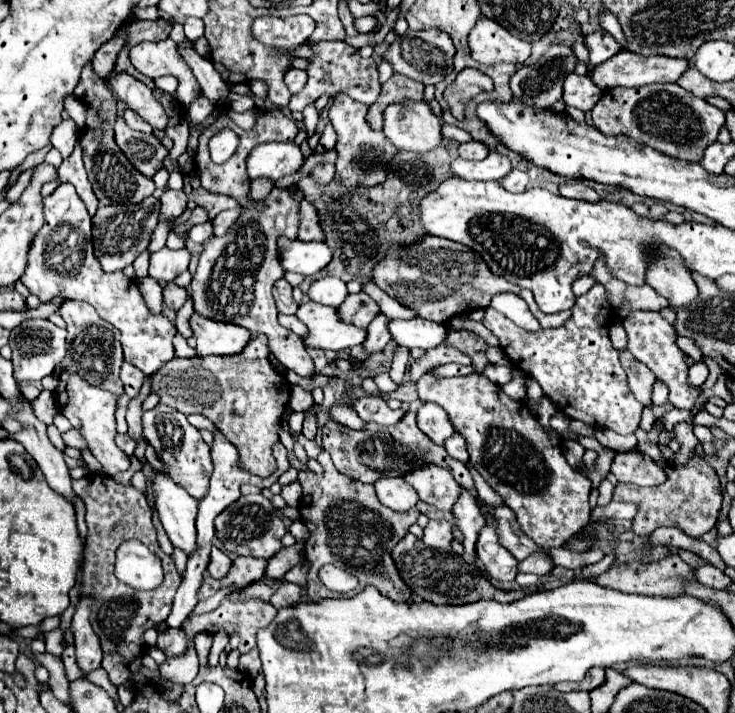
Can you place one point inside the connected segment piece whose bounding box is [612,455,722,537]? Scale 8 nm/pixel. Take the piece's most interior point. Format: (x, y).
(690, 500)

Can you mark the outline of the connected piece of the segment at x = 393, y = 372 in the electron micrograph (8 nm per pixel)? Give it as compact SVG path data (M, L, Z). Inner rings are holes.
M396 349L394 353L394 361L392 361L392 369L390 369L390 379L400 385L402 383L402 377L406 373L406 367L408 367L408 359L410 359L410 351L408 349Z

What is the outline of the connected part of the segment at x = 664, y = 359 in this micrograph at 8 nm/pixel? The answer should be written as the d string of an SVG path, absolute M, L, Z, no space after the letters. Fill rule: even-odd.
M632 311L630 315L626 315L624 319L624 329L628 335L628 351L640 361L644 363L654 375L656 379L664 381L670 389L670 397L668 401L674 407L680 409L692 409L694 399L698 397L700 389L692 389L686 381L688 375L688 367L682 359L682 351L676 347L676 331L674 327L660 315L660 313L652 313L652 311Z

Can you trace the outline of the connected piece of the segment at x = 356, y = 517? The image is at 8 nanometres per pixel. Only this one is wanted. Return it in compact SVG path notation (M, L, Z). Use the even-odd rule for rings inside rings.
M326 451L318 457L320 465L324 467L322 475L312 471L300 471L298 481L302 485L302 501L300 501L300 517L306 521L310 531L308 541L304 543L304 557L310 563L308 569L308 597L312 601L322 601L326 597L354 597L366 585L376 587L382 595L390 597L392 601L408 601L412 591L406 587L398 569L392 561L392 547L408 533L410 525L418 519L418 509L410 509L406 513L398 513L382 505L376 497L374 485L358 483L350 477L344 477L334 469L334 463ZM326 563L332 563L360 579L358 589L340 595L328 591L322 581L318 579L318 569Z

